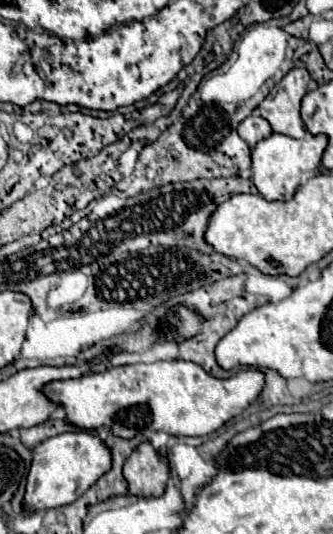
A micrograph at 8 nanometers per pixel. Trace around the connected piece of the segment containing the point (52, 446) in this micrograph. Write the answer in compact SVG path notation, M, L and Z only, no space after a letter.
M70 431L50 437L36 447L32 447L32 465L26 475L26 491L22 507L24 511L44 511L52 507L62 507L76 501L104 471L108 471L112 459L108 455L108 447L88 433L88 431Z

